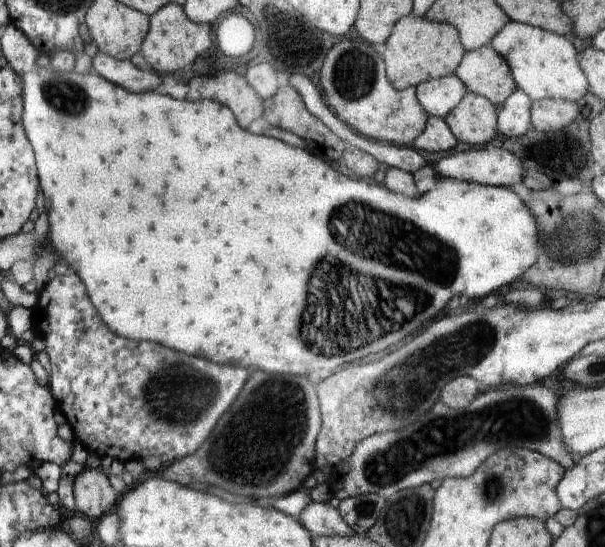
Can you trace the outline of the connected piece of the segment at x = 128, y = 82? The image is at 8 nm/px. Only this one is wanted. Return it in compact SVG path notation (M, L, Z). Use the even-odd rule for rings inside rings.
M101 51L92 58L92 72L129 92L155 92L160 89L164 77L151 68L141 70L133 66L130 59L120 61Z

